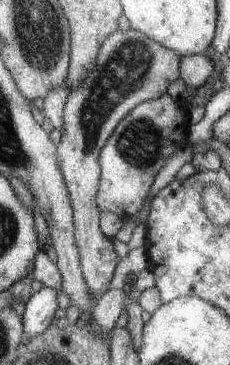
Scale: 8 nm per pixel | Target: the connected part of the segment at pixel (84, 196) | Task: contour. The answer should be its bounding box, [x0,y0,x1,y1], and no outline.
[56,28,180,300]

